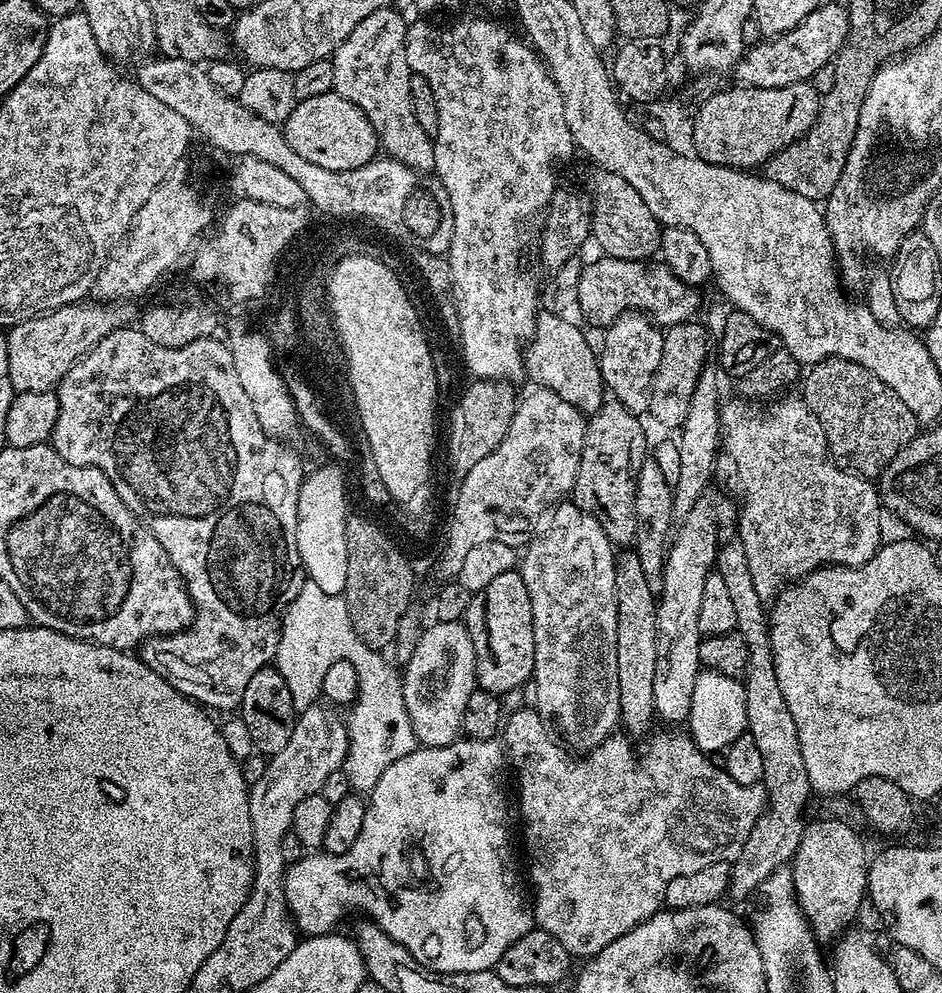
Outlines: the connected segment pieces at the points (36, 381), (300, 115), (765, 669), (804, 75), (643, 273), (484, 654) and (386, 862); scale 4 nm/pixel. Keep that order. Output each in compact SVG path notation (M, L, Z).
M77 302L63 304L60 308L53 308L51 312L45 312L39 316L33 316L30 320L23 320L20 324L11 325L7 329L8 338L8 369L10 370L10 382L13 393L18 392L50 392L60 383L66 370L74 366L76 360L80 360L106 334L110 334L119 328L129 327L136 316L136 312L128 302Z
M336 91L318 94L314 98L299 101L296 109L284 119L282 125L286 142L306 162L323 166L326 170L354 170L377 159L377 125L361 110Z
M739 542L721 543L716 550L714 570L722 574L722 582L734 605L736 631L742 642L746 642L748 665L742 677L748 719L746 732L754 738L754 742L758 742L758 751L762 753L762 783L767 804L758 822L754 822L754 830L750 830L746 846L742 846L738 858L730 864L731 899L744 900L751 892L753 895L762 881L770 878L772 872L785 867L795 856L806 827L804 807L808 804L808 796L813 795L813 790L806 774L806 762L802 762L798 726L794 726L794 718L786 706L786 698L782 698L782 686L778 686L778 674L774 670L770 616L765 601L760 600L758 590L754 590L754 578L750 578L750 562L746 562L744 548Z
M823 3L794 28L780 36L751 45L734 69L739 83L747 87L772 89L809 81L816 71L831 63L849 34L849 16L845 5Z
M601 255L599 259L593 264L585 263L578 278L576 308L584 315L585 325L593 324L597 330L603 330L629 310L650 316L657 326L682 324L697 315L695 312L700 304L700 296L696 292L699 291L691 284L683 284L663 262L645 263L606 255Z
M519 571L498 574L482 590L472 593L472 601L462 621L470 634L470 642L474 642L476 655L476 683L487 692L505 694L520 688L531 681L534 670L534 626L532 625L532 607L530 594L526 594L526 582L522 582Z
M457 738L453 744L444 748L417 747L415 752L398 758L398 762L384 764L384 773L376 780L372 788L372 797L367 797L364 817L362 818L362 834L350 846L350 850L343 856L334 856L323 850L304 854L301 860L287 865L284 874L284 893L288 910L292 914L295 927L305 937L326 936L344 916L344 908L348 912L356 912L361 908L368 916L376 919L375 927L384 932L394 942L398 942L415 958L423 968L435 972L487 972L495 969L498 958L506 954L506 950L522 934L526 934L534 926L534 912L524 901L520 893L520 876L516 873L516 864L512 861L512 844L508 841L508 800L500 787L504 784L504 768L506 772L506 753L504 745L499 739L469 740Z

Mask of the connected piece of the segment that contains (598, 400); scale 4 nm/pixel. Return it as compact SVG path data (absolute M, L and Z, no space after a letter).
M545 311L537 315L536 328L524 348L524 370L533 385L554 390L558 398L566 398L566 402L573 404L580 412L591 414L606 400L600 361L584 337L585 329L579 323L571 324L568 319L567 315L555 316Z

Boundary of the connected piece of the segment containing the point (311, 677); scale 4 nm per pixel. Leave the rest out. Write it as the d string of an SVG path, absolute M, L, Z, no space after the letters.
M305 579L302 590L294 597L284 614L280 645L274 661L282 678L286 678L286 686L290 686L294 707L303 710L317 703L324 686L326 670L330 670L334 662L345 660L359 665L360 660L372 660L375 656L378 656L377 649L366 646L362 638L354 634L346 602L334 594L326 594L326 590L319 588L313 580Z

